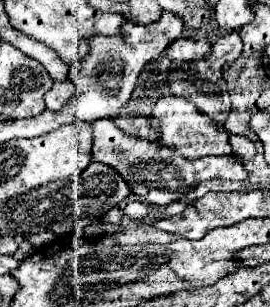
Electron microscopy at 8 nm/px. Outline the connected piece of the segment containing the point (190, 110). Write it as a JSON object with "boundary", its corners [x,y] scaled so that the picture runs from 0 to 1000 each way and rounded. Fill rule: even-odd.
{"boundary":[[[644,309],[630,316],[593,316],[570,342],[563,388],[585,394],[593,407],[593,446],[585,466],[681,518],[741,518],[756,505],[852,505],[852,466],[844,466],[844,433],[815,414],[793,414],[763,375],[748,375],[711,336],[659,322]]]}

